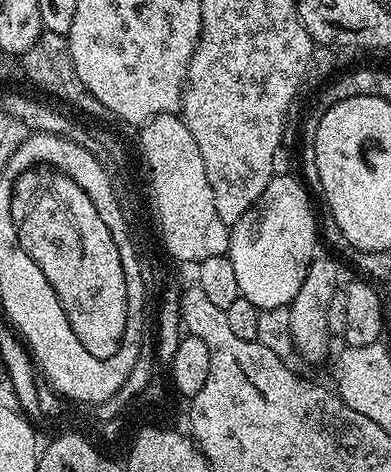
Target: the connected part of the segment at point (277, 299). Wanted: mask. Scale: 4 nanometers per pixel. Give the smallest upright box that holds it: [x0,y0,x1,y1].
[227,174,319,310]

